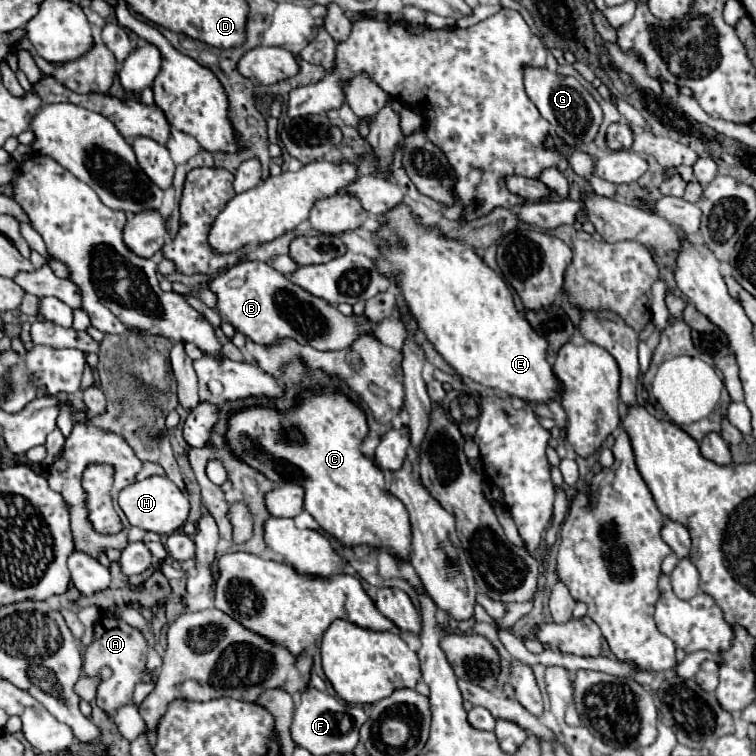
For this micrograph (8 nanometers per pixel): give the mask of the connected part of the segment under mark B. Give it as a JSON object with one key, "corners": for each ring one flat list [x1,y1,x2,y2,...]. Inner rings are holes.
{"corners":[[240,261,206,283,216,295,216,311,236,331,258,345,276,345,280,339,294,339,318,351,340,351,352,347,362,335,372,335,376,323,366,315,342,315,334,305,314,297,292,283,264,261]]}

